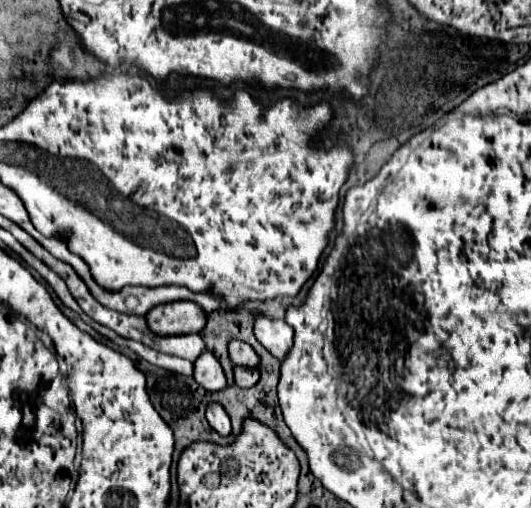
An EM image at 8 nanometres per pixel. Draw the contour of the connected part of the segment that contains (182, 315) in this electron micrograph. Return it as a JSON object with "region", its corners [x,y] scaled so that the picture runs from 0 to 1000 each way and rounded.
{"region":[[[326,593],[288,604],[277,620],[281,644],[296,659],[348,659],[375,656],[386,644],[390,616],[363,593]]]}

